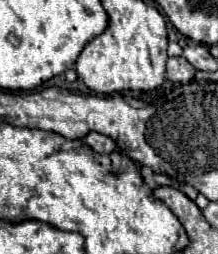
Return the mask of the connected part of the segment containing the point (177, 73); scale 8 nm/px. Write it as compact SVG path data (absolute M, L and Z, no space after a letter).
M169 57L167 59L167 73L165 77L169 81L177 83L189 83L195 75L195 67L185 57Z

